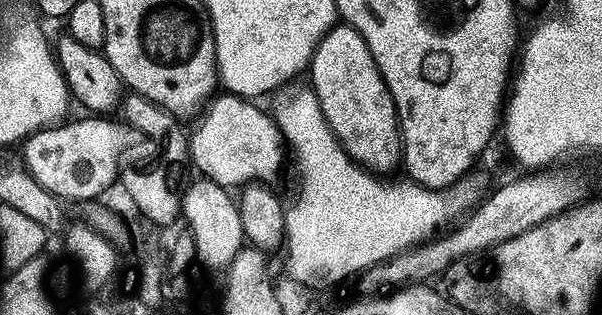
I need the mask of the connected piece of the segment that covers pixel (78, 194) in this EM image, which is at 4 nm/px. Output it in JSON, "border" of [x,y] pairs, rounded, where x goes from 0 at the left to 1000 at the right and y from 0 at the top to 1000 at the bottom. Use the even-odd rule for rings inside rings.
{"border":[[[141,365],[136,384],[110,381],[51,425],[32,473],[45,546],[56,562],[65,594],[75,597],[103,641],[143,644],[163,635],[173,600],[191,587],[209,495],[208,470],[231,435],[226,410],[181,378],[174,365]]]}

